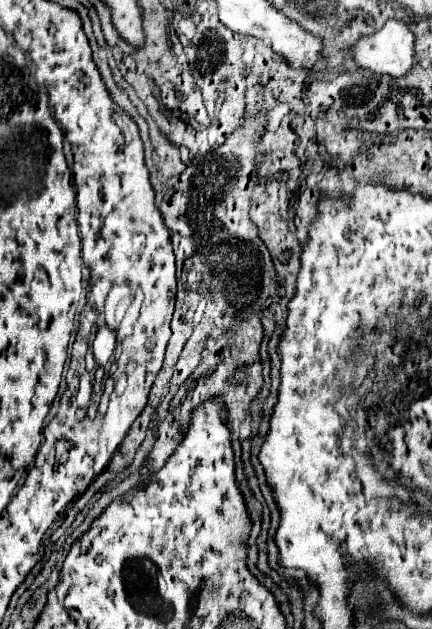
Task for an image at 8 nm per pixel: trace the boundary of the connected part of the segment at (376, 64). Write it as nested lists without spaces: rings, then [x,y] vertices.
[[[389,20],[381,30],[371,34],[369,38],[361,40],[353,48],[353,58],[359,66],[369,68],[375,74],[387,74],[391,78],[403,78],[411,72],[415,64],[415,34],[409,30],[409,26],[401,20]]]

